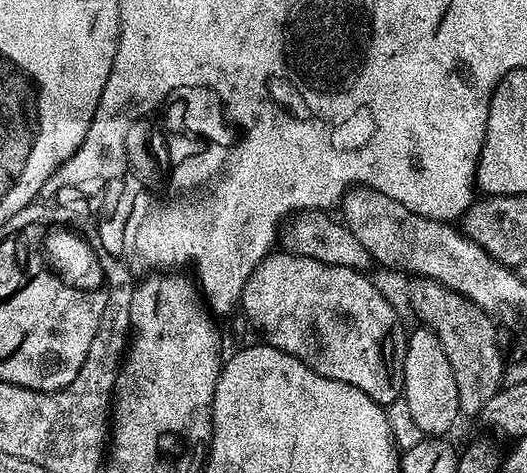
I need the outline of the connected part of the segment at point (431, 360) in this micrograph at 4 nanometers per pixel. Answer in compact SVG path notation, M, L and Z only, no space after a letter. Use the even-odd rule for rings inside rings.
M429 327L421 328L411 335L410 346L407 344L404 349L404 401L406 397L409 418L417 423L423 434L446 435L460 420L458 381L448 355L438 342L438 334Z

